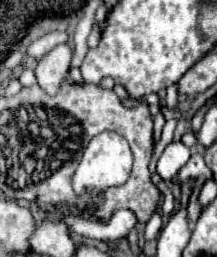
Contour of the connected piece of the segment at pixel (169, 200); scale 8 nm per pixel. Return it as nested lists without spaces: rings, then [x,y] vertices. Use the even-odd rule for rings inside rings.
[[[157,173],[151,175],[151,180],[161,191],[162,196],[164,197],[161,203],[162,214],[169,217],[171,213],[175,211],[175,199],[171,190]]]

